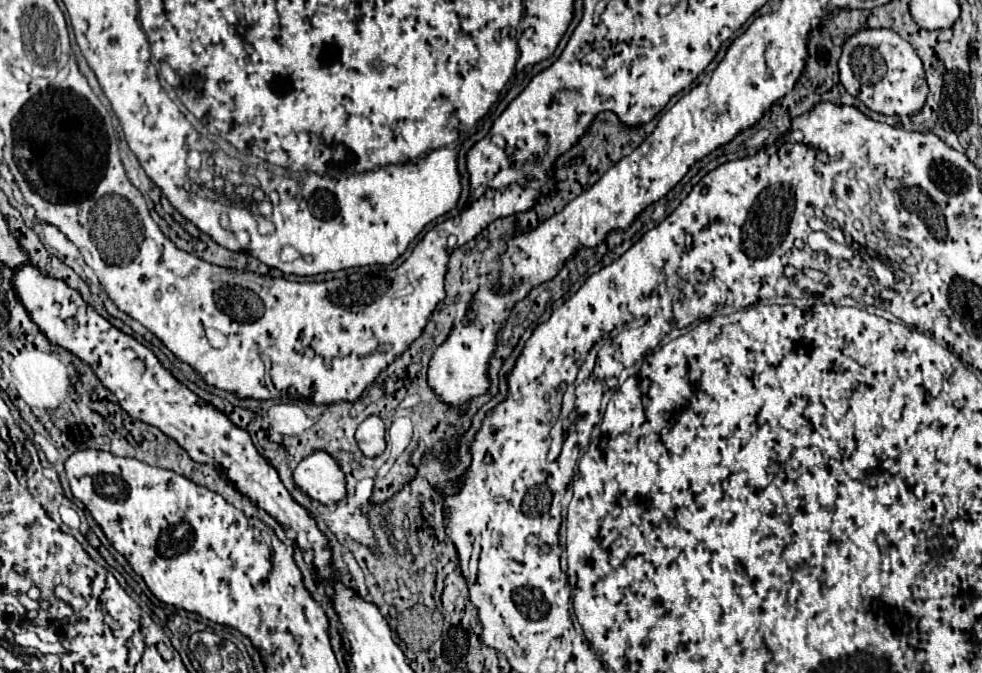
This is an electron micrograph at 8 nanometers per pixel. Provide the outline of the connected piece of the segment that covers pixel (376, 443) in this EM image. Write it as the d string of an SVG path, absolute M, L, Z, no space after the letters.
M378 416L366 418L356 430L356 442L358 442L358 448L364 452L364 456L368 456L368 458L382 454L386 448L382 418L378 418Z

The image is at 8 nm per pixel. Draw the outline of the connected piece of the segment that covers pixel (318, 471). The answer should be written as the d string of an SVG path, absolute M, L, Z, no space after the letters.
M316 451L306 456L293 473L293 479L298 488L321 504L332 507L346 497L346 479L337 461L328 452Z

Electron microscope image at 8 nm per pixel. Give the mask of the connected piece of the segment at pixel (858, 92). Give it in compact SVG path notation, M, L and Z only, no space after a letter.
M864 28L852 34L844 46L838 60L840 82L848 94L860 98L870 110L880 114L900 114L908 116L920 110L928 96L928 84L922 68L922 60L914 48L888 28Z

